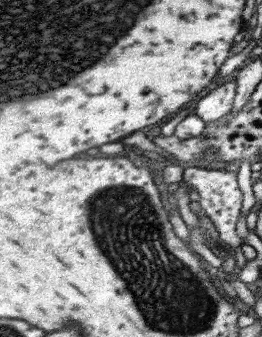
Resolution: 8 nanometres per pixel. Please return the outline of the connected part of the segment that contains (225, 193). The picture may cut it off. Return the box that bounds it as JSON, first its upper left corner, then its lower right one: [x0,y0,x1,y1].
[183,167,244,253]

